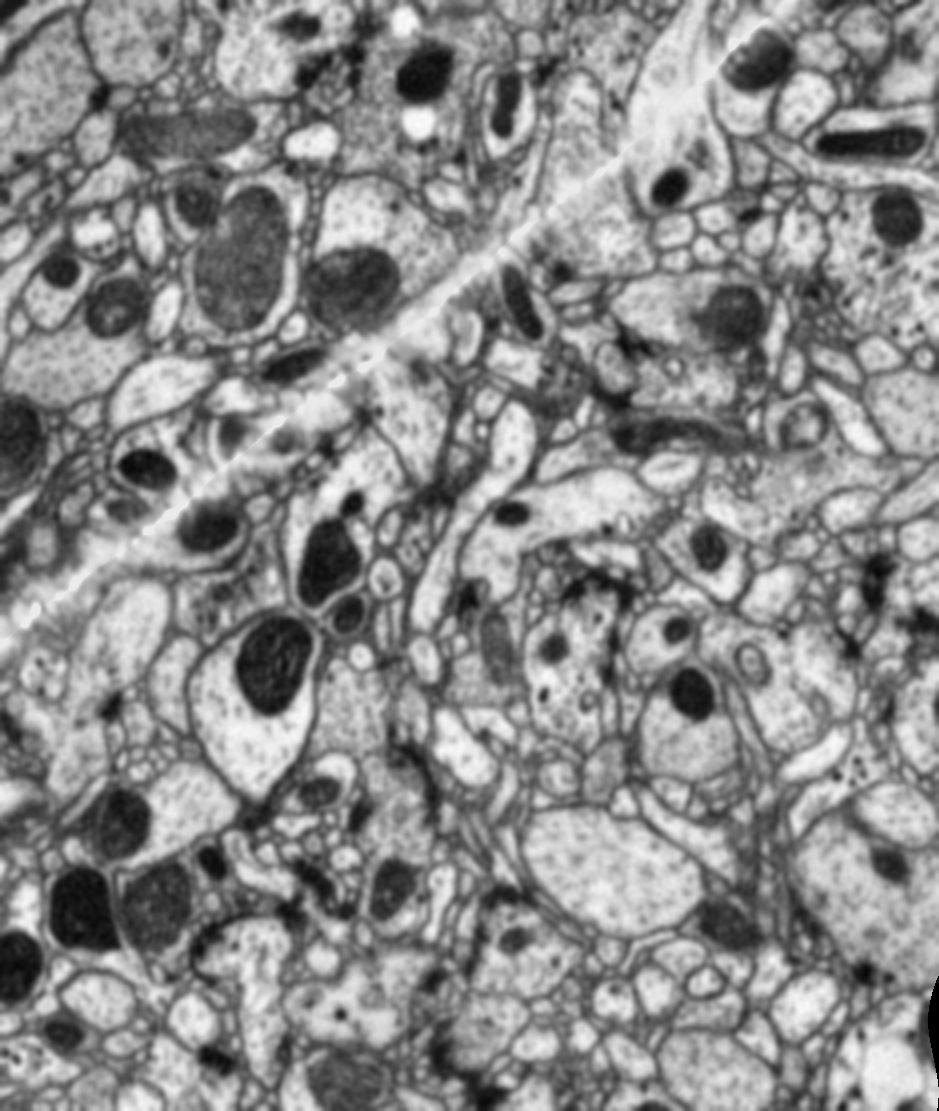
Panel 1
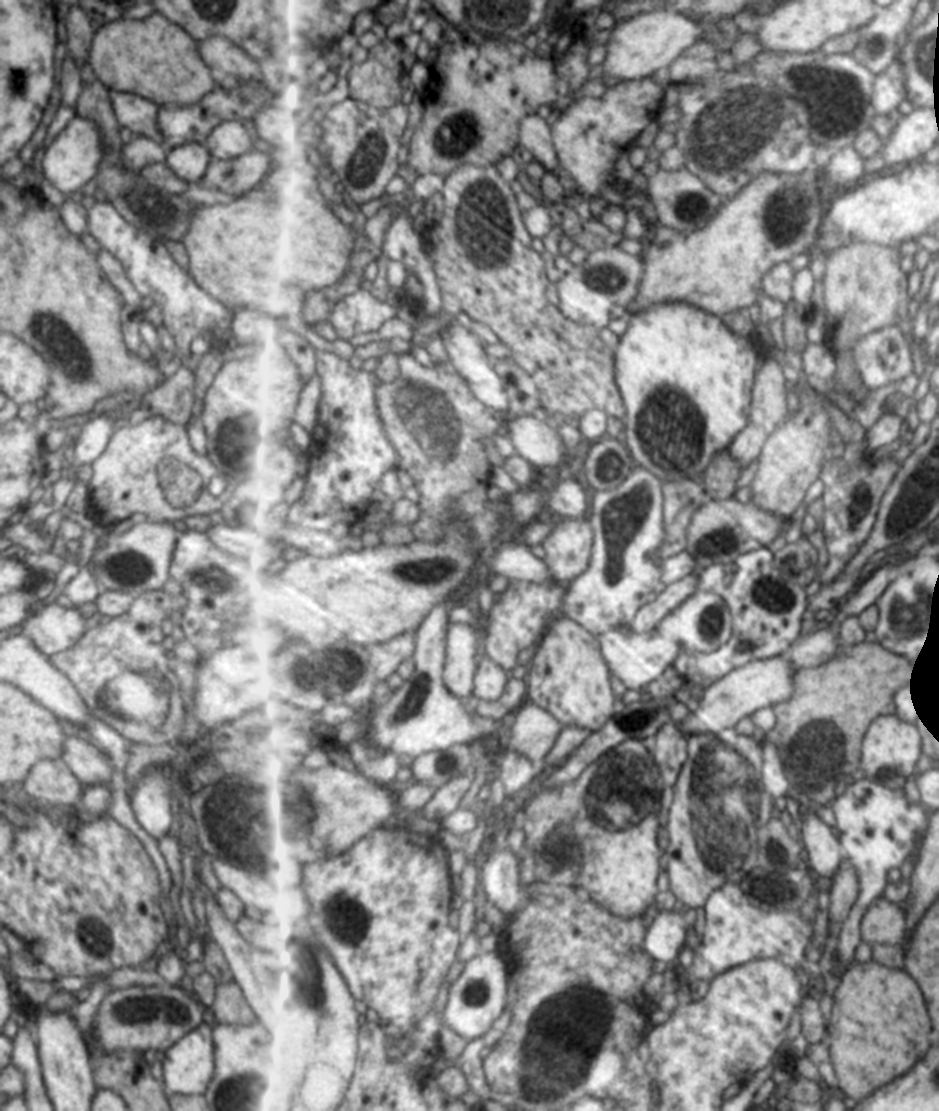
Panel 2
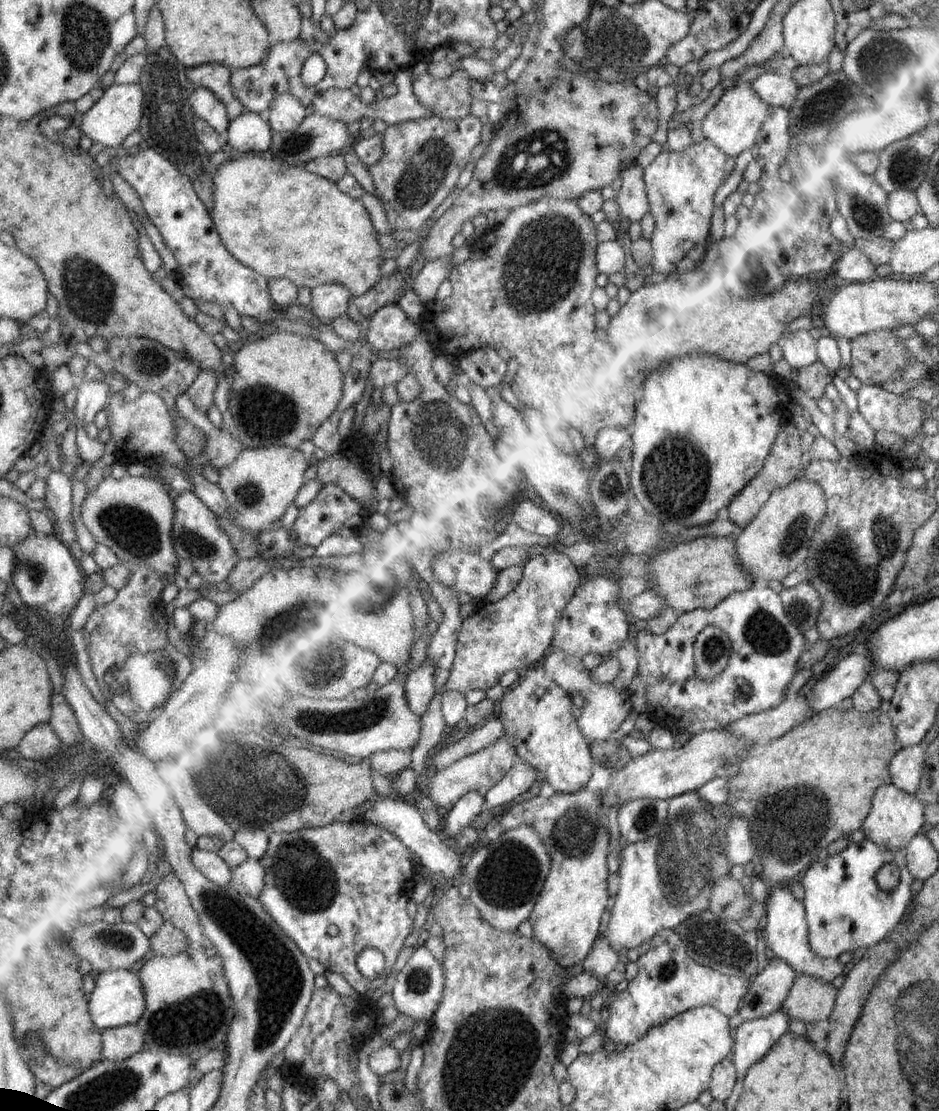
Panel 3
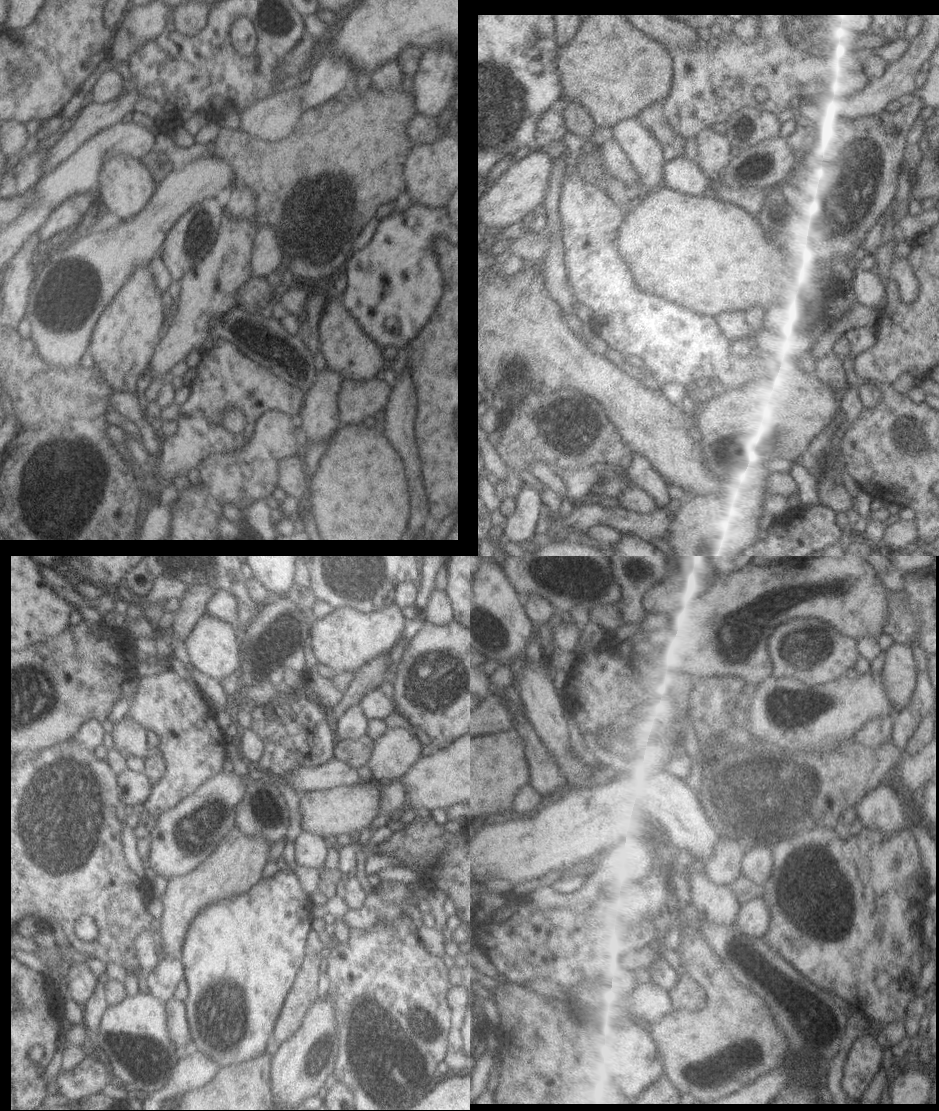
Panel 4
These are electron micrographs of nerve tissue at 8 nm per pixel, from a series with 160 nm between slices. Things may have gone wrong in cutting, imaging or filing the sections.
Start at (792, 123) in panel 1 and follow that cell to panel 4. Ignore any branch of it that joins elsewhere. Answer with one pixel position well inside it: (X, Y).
(637, 1061)

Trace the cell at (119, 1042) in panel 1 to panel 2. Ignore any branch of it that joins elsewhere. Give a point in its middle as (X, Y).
(725, 1)

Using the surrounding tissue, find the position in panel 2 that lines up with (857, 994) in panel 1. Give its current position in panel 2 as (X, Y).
(35, 163)

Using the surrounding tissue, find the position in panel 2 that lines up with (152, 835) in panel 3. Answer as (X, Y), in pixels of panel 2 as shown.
(186, 891)

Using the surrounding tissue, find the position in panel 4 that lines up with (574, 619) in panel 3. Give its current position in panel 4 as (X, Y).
(119, 30)

